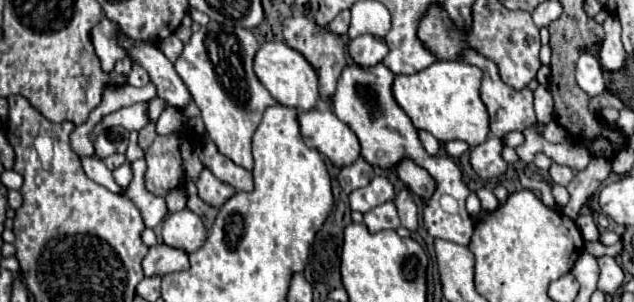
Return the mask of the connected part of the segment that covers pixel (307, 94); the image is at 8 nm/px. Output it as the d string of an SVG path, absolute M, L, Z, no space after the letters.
M271 41L263 43L253 59L253 71L261 85L269 91L269 95L285 107L293 109L313 109L319 103L319 89L317 89L317 73L313 73L313 67L297 53L295 49L287 47L283 41Z

